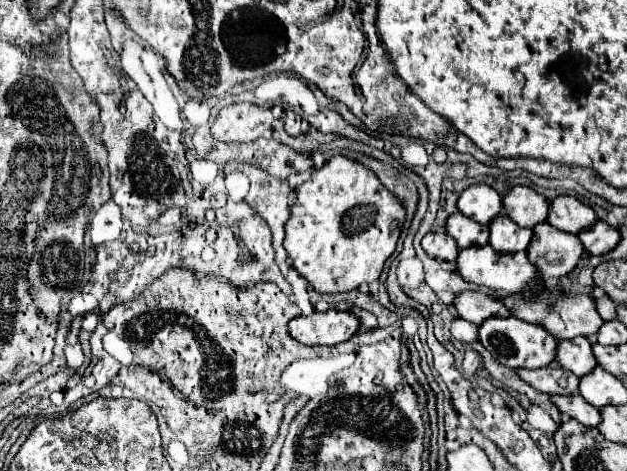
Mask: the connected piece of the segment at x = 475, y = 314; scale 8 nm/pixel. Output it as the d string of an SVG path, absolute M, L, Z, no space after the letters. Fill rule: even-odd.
M461 292L453 302L459 318L469 320L473 324L483 324L485 318L507 318L509 308L493 296L487 296L483 292Z

